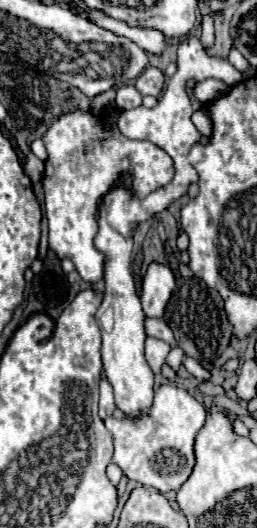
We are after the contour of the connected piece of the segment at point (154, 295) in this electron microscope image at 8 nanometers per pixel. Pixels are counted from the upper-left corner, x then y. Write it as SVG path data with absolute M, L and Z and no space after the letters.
M152 263L142 281L142 309L146 317L162 317L174 291L174 273L166 265Z

